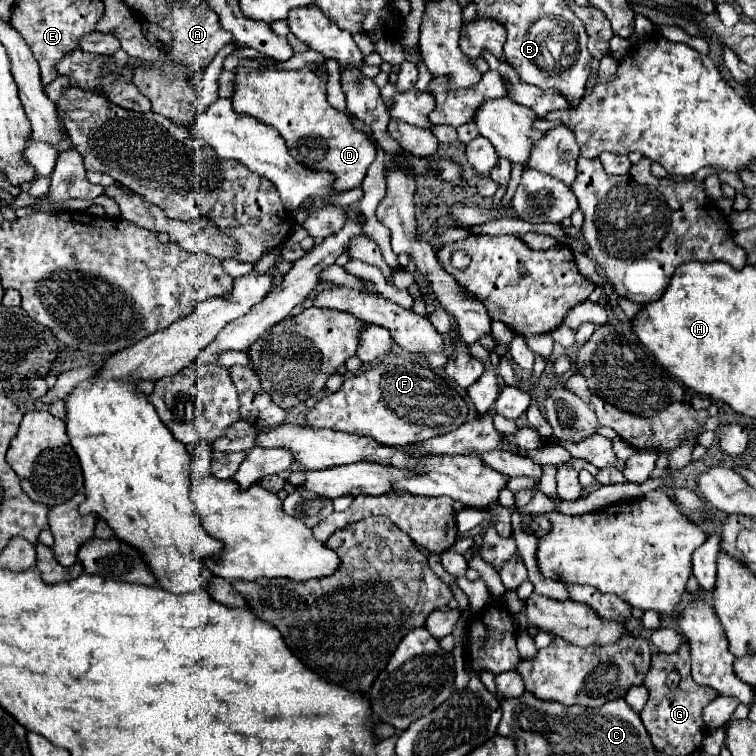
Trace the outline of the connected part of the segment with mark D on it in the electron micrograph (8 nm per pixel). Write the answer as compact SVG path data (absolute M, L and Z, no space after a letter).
M241 60L235 68L235 88L233 88L233 110L239 114L249 114L263 124L273 126L285 140L291 156L301 158L307 168L333 172L337 176L335 190L345 192L359 188L367 168L377 156L375 142L353 128L353 118L349 112L335 110L327 102L327 70L319 66L305 66L299 70L279 70L275 60Z

